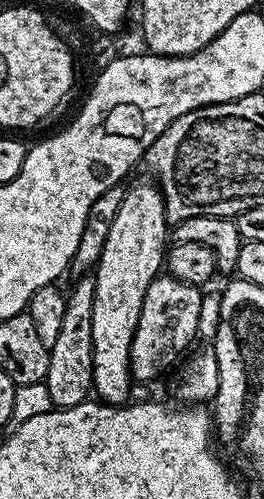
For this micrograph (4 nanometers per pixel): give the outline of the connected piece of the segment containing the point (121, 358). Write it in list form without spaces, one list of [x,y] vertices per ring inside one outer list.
[[[156,184],[139,185],[131,193],[124,194],[119,211],[111,223],[105,249],[95,266],[97,286],[95,287],[95,316],[92,319],[93,388],[96,396],[107,405],[123,405],[130,400],[129,388],[135,385],[129,366],[132,341],[135,339],[136,329],[140,323],[145,293],[162,272],[163,262],[167,257],[165,236],[168,238],[170,233],[170,222],[165,220],[165,196],[161,194]]]

